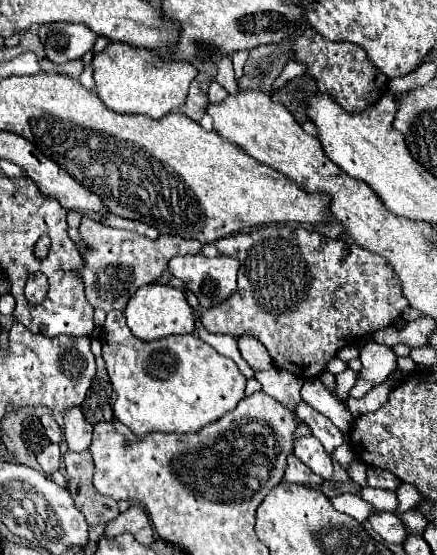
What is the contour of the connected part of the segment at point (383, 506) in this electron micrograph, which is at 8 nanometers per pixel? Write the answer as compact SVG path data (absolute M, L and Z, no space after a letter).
M361 487L359 497L373 503L379 511L389 511L393 513L397 507L397 495L395 491L387 491L387 489L373 489L373 487Z

